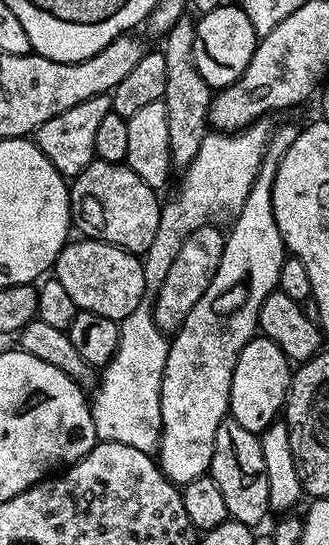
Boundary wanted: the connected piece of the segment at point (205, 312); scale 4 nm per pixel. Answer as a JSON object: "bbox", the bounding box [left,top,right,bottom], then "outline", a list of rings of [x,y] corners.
{"bbox":[156,125,302,487],"outline":[[[281,125],[269,134],[269,142],[265,148],[263,162],[259,174],[255,177],[251,191],[244,200],[243,207],[234,216],[231,231],[226,236],[223,258],[219,267],[199,303],[191,307],[187,319],[169,341],[167,363],[163,367],[161,380],[161,444],[157,446],[156,456],[159,458],[161,472],[167,480],[180,487],[191,483],[191,479],[199,479],[209,473],[209,464],[213,458],[215,447],[215,431],[221,421],[226,420],[229,412],[229,396],[231,395],[231,375],[235,375],[235,363],[239,359],[239,351],[247,347],[247,343],[258,332],[259,311],[270,293],[277,289],[279,267],[283,267],[287,250],[275,223],[273,189],[275,175],[279,171],[279,163],[283,163],[283,155],[291,151],[291,143],[300,135],[302,126]]]}

